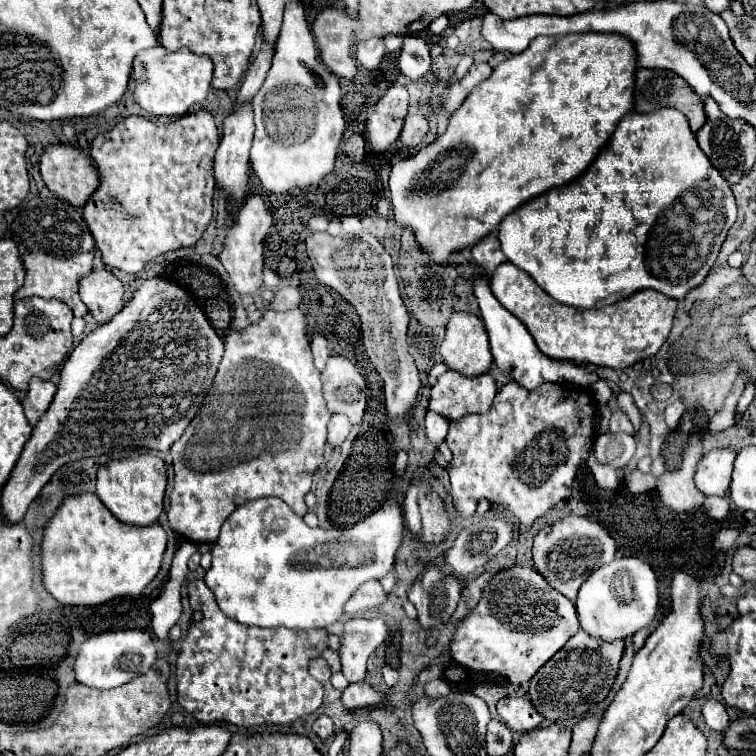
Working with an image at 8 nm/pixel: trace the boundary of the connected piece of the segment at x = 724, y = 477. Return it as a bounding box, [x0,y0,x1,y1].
[695,448,735,496]

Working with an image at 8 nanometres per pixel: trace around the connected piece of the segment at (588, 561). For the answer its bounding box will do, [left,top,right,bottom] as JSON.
[533,514,617,602]

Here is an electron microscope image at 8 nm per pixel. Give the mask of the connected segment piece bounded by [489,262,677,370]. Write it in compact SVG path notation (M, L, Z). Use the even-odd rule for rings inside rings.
M509 262L499 264L499 268L491 274L489 286L493 296L527 326L535 344L545 356L553 360L589 362L619 370L657 354L669 336L677 308L677 300L667 298L661 292L641 290L611 306L583 312L555 302L535 284L527 272L521 272Z

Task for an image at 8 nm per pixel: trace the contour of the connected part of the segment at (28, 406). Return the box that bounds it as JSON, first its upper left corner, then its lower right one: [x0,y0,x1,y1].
[23,380,57,426]

